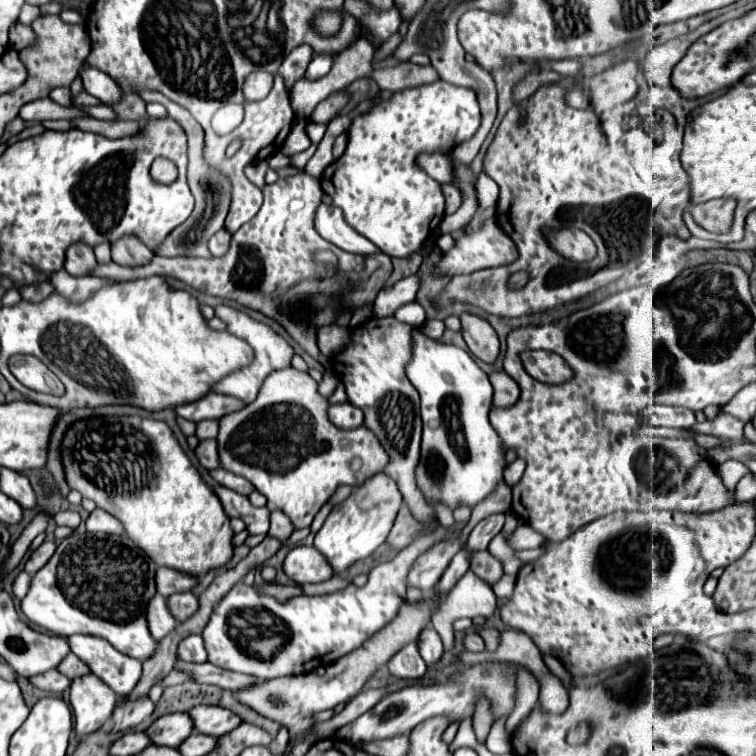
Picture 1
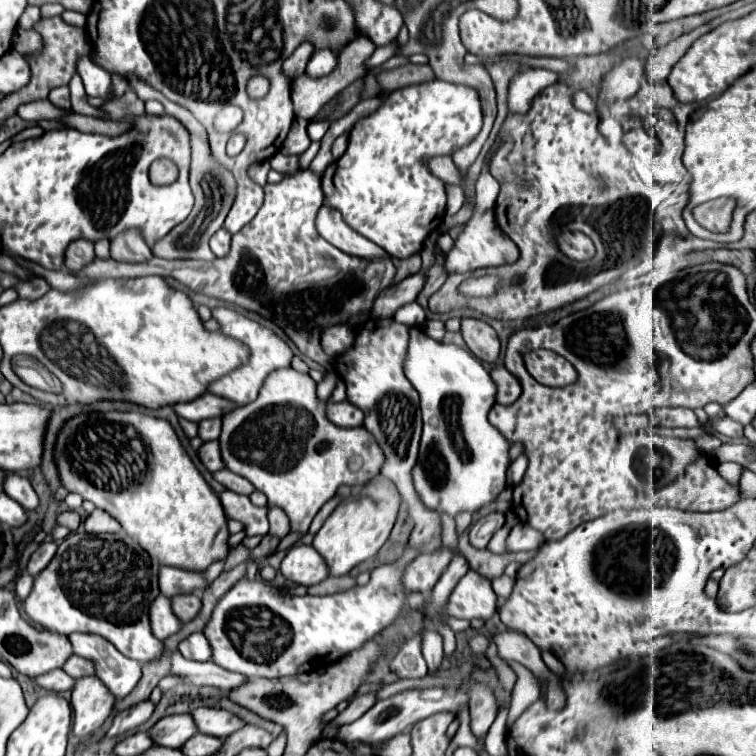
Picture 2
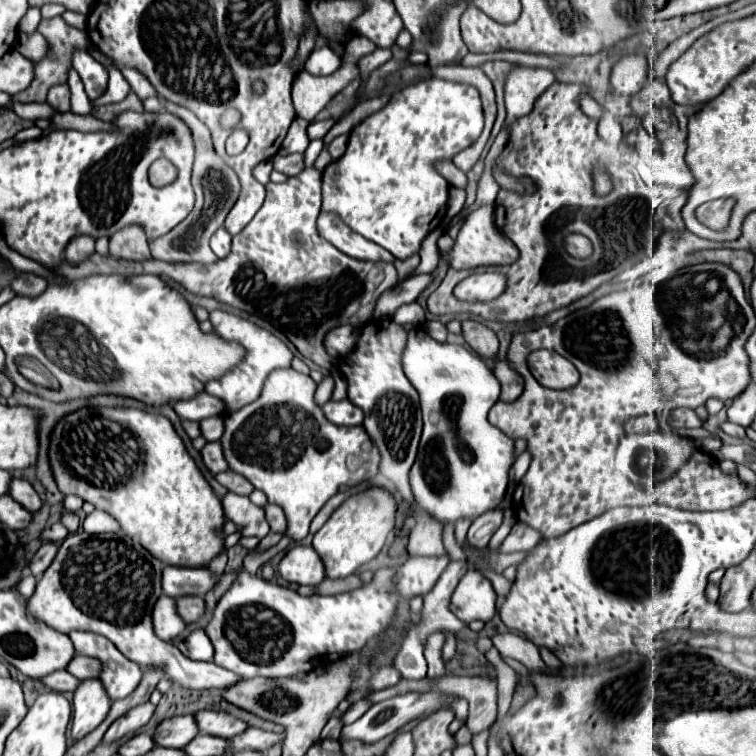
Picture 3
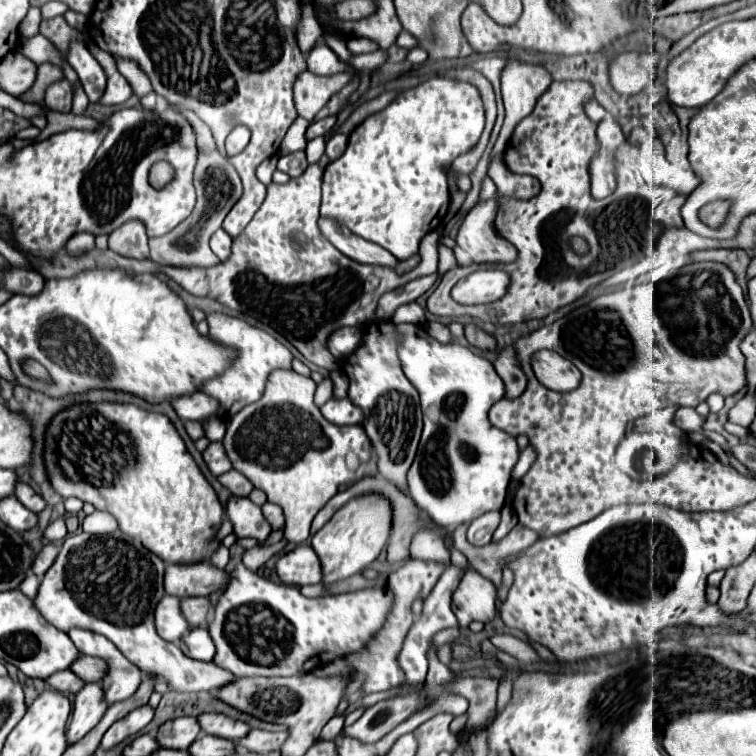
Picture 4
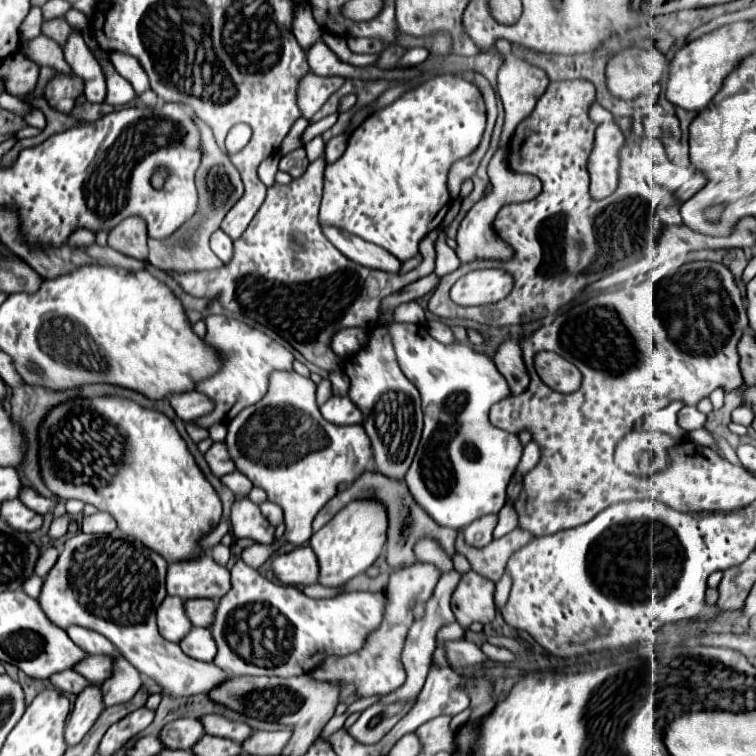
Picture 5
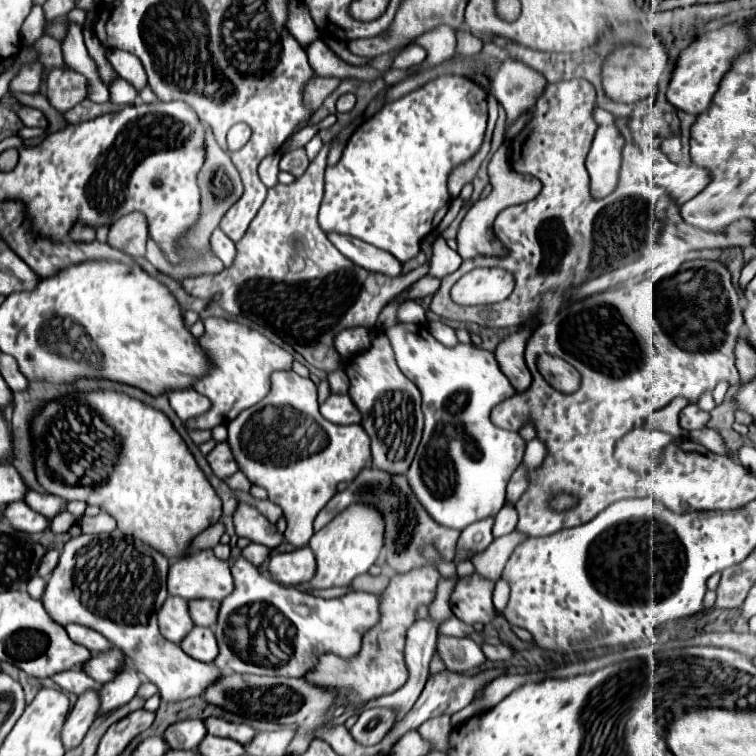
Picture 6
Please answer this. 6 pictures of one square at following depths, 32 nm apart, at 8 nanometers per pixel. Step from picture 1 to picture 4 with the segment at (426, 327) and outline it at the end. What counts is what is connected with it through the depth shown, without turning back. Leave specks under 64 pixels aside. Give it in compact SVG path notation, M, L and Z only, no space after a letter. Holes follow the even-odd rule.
M430 322L428 324L428 332L438 340L438 342L452 342L452 334L450 334L450 330L448 330L448 326L446 324L442 324L442 322Z

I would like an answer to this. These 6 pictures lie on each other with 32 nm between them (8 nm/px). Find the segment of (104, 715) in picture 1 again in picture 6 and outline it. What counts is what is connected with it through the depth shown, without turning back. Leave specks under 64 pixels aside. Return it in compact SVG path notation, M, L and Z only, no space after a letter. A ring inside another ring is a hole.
M86 692L84 696L78 698L72 712L66 716L66 722L60 732L66 750L76 748L84 740L90 724L96 718L96 708L98 708L98 692Z

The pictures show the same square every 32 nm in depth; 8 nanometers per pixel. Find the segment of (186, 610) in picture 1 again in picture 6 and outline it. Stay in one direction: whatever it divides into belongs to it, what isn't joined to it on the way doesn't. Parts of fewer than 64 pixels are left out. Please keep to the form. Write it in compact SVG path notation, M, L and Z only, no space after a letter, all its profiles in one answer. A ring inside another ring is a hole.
M190 600L190 612L196 626L214 628L218 620L220 602L218 600Z

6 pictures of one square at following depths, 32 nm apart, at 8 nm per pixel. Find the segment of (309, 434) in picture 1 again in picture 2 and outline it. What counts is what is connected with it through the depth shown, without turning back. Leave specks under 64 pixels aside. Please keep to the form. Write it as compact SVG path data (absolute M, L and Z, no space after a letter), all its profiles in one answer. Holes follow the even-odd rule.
M294 368L274 370L266 378L258 400L226 414L222 418L222 434L218 440L226 468L248 478L256 490L264 492L268 506L282 508L290 518L292 532L298 534L308 532L312 518L336 494L338 486L364 486L378 476L380 464L384 462L376 440L372 440L372 434L364 426L340 428L326 418L324 404L316 398L316 382Z

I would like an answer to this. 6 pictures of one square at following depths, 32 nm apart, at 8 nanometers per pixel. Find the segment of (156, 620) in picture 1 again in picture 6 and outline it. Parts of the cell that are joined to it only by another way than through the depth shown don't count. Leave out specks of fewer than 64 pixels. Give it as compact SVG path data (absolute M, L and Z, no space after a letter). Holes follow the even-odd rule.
M170 596L164 602L164 608L160 610L158 624L160 624L160 632L166 640L180 644L186 638L186 634L194 628L194 622L188 612L188 600Z

